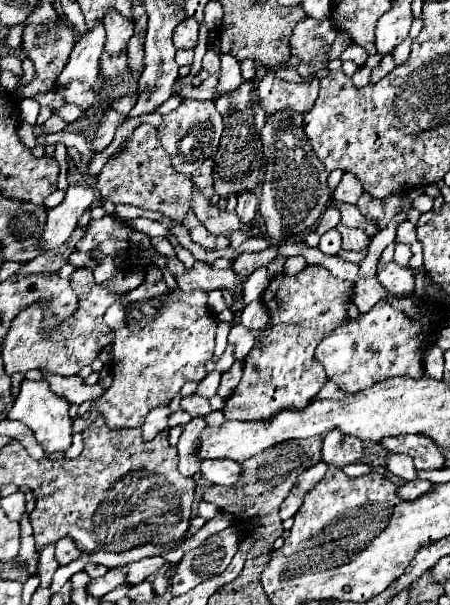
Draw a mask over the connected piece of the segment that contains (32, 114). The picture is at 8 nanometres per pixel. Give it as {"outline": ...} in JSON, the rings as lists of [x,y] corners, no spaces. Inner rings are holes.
{"outline":[[[22,99],[22,101],[20,101],[20,113],[22,113],[22,119],[24,119],[26,123],[36,125],[38,111],[40,111],[40,105],[38,105],[34,99]]]}

